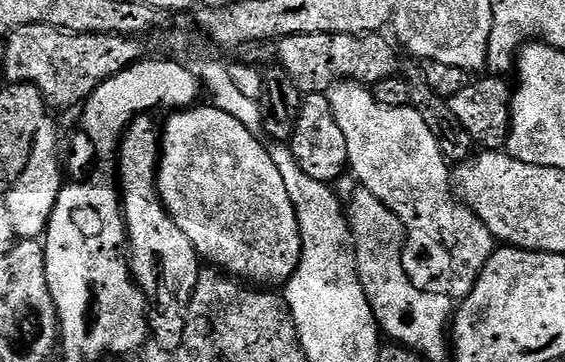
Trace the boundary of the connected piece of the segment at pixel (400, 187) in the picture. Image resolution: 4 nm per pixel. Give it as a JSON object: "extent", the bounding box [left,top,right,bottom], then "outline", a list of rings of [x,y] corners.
{"extent":[328,80,498,300],"outline":[[[345,80],[332,87],[328,99],[334,112],[334,120],[338,120],[338,128],[342,128],[342,136],[346,136],[346,152],[351,177],[363,189],[374,192],[394,216],[404,225],[404,255],[402,264],[408,279],[419,290],[430,294],[441,294],[453,300],[463,299],[471,292],[476,277],[492,258],[498,243],[493,238],[490,228],[482,224],[482,220],[470,207],[464,205],[454,189],[454,174],[448,170],[448,162],[444,159],[445,147],[435,138],[422,117],[410,105],[402,108],[386,108],[374,100],[371,89],[367,85]]]}

